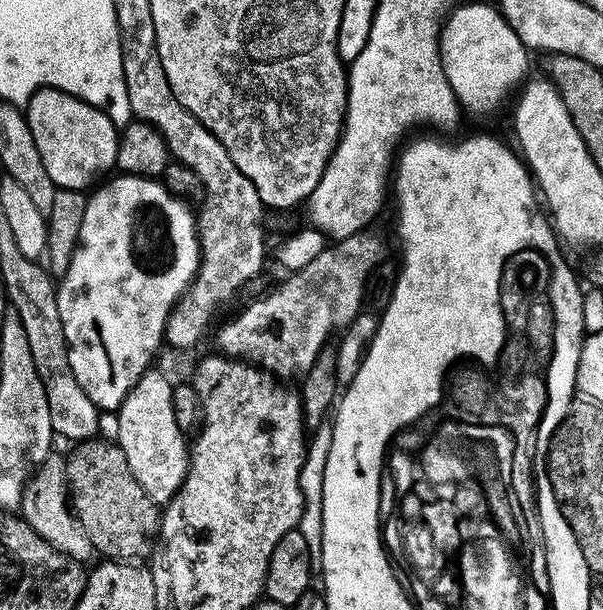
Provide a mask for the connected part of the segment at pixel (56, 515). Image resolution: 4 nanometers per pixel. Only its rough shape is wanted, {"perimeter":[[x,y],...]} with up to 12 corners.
{"perimeter":[[51,453],[20,514],[72,560],[96,558],[73,512],[65,457]]}

